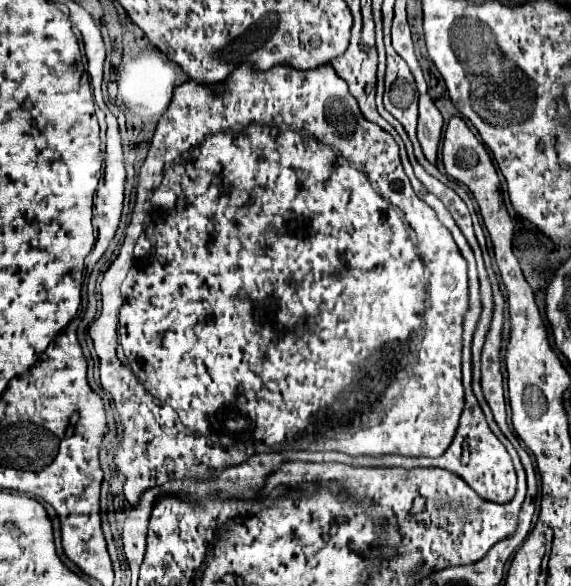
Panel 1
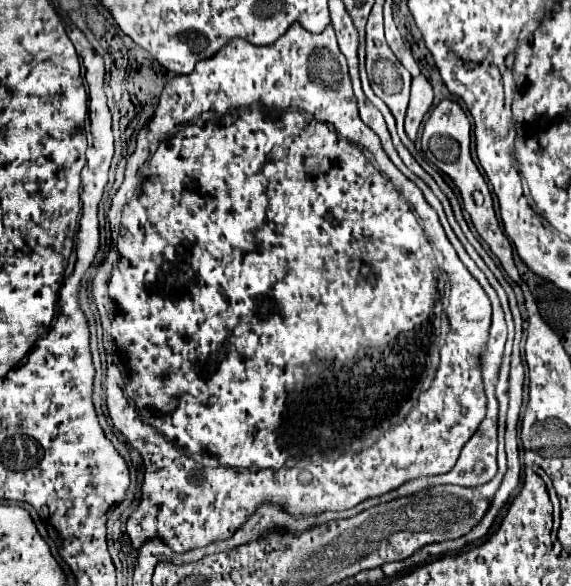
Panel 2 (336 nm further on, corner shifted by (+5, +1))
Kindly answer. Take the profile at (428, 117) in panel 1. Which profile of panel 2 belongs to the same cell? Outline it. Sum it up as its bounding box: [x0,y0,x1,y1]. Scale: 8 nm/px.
[406,74,432,140]

